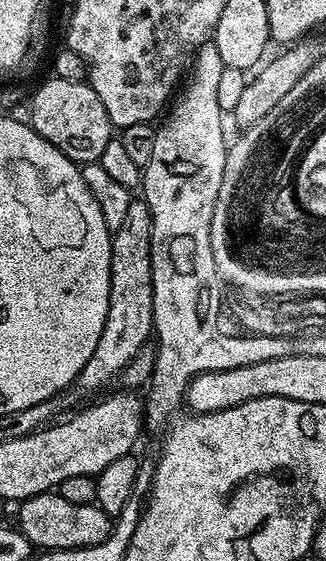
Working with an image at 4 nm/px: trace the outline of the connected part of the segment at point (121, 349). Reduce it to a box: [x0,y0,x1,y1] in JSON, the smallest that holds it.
[74,199,154,393]

